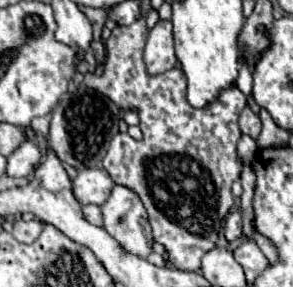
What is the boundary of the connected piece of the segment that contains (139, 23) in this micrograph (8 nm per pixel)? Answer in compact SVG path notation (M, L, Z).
M138 17L128 27L116 27L106 41L106 61L104 73L92 75L88 73L84 83L102 95L110 97L118 107L136 107L140 115L140 129L144 133L142 141L134 141L130 135L118 133L112 143L110 151L104 157L104 169L112 177L114 183L126 185L138 193L142 199L148 217L152 219L152 235L154 241L162 243L168 253L168 261L180 271L200 271L200 259L206 251L212 251L218 243L220 225L230 211L234 199L230 193L230 185L240 177L242 163L236 157L236 143L240 139L238 129L238 115L246 107L246 97L240 89L226 89L210 107L190 107L186 99L186 75L180 67L164 71L160 75L150 75L146 71L142 51L146 43L146 21Z

